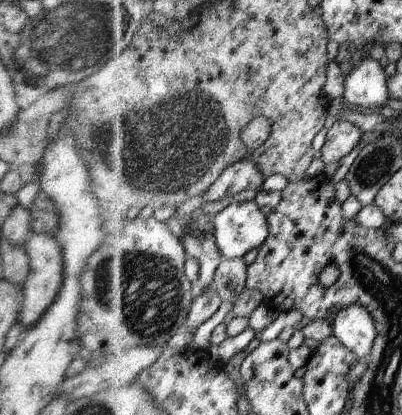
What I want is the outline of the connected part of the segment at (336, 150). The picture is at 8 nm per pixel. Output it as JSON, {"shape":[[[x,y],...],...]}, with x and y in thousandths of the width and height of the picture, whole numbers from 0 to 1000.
{"shape":[[[863,289],[836,294],[818,313],[816,359],[821,386],[846,388],[851,378],[871,373],[891,349],[900,320],[896,306]]]}

